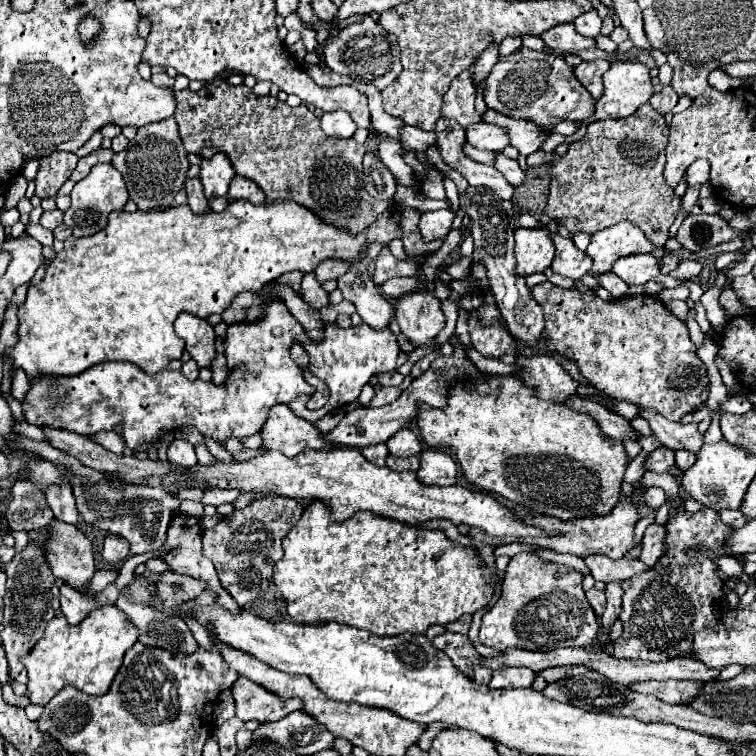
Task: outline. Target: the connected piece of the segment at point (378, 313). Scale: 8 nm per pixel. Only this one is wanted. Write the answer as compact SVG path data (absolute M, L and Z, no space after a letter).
M378 242L369 244L367 256L361 266L351 268L337 280L339 290L343 292L345 300L351 300L357 308L357 314L375 330L389 328L391 320L395 318L395 304L383 294L381 286L373 284L367 274L367 264L375 261L383 245Z

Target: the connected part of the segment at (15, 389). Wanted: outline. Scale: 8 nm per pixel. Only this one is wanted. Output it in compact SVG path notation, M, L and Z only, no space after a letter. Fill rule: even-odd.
M21 370L15 372L15 376L13 376L13 386L11 386L13 398L17 398L17 400L23 404L29 390L31 390L31 382L25 378L25 372L21 372Z

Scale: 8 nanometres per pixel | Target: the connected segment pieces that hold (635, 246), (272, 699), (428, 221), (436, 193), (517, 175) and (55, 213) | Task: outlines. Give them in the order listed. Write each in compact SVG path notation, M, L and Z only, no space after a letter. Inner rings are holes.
M619 222L615 226L609 226L605 230L599 230L591 236L591 242L587 246L587 254L593 258L593 270L595 274L603 274L611 270L611 264L619 256L639 254L639 252L653 252L655 244L647 238L647 234L637 226Z
M239 676L239 680L233 684L233 698L235 698L235 716L243 722L247 720L279 720L287 716L293 710L301 710L301 700L291 698L283 700L279 696L273 696L263 686Z
M435 210L435 212L423 212L419 220L419 232L425 242L431 242L435 238L445 238L451 224L453 224L453 212L451 210Z
M429 170L427 172L427 180L421 186L423 196L431 198L431 200L443 200L445 198L445 188L443 188L443 172L439 170Z
M497 154L495 160L495 168L513 184L513 186L521 186L525 182L525 172L519 168L517 160L509 160L503 154Z
M55 208L51 212L43 212L43 216L41 216L41 224L45 228L49 228L49 230L53 230L55 226L59 226L61 222L63 222L63 212L59 208Z

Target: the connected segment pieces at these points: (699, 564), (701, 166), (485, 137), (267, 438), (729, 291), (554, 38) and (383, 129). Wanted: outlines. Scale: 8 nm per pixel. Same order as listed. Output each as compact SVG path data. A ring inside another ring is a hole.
M667 498L667 504L671 506L669 510L669 520L665 524L667 538L665 538L665 554L659 558L659 562L641 572L639 576L627 578L623 582L623 608L619 620L623 622L623 634L619 640L611 642L613 656L615 658L639 658L639 660L649 660L649 662L665 662L671 658L685 658L685 656L695 656L693 650L693 634L701 628L715 628L719 624L719 618L715 610L719 608L723 600L723 580L717 574L717 564L703 552L715 552L715 554L729 554L727 548L727 538L733 534L733 530L721 522L719 514L711 508L703 508L695 514L687 512L683 506L677 506L679 502L673 498Z
M707 160L693 162L685 172L687 186L699 186L699 184L705 184L707 180L709 180L709 164L707 164Z
M483 120L467 128L467 142L477 150L493 150L493 152L501 152L509 144L507 132L503 128L491 126Z
M285 404L271 408L269 418L261 430L263 446L271 450L281 450L285 456L297 456L305 448L333 450L337 448L325 432L321 432L313 422L299 418Z
M725 272L725 276L727 276L727 284L723 286L723 292L721 292L721 296L719 296L719 302L721 302L721 306L729 312L729 316L739 316L739 314L745 310L745 306L743 306L743 302L739 300L739 296L735 294L735 290L733 290L733 286L731 286L731 278L729 278L727 272Z
M571 22L569 24L559 24L551 30L547 30L543 34L543 42L547 44L547 48L559 50L559 52L579 52L579 50L597 48L595 40L577 34L575 26Z
M357 82L357 88L363 90L365 96L369 96L371 126L377 132L381 132L381 134L385 134L385 136L389 136L389 138L393 138L393 140L397 140L401 144L401 126L403 126L403 120L399 120L397 116L391 116L391 114L387 114L383 110L383 106L381 106L381 92L375 86Z

